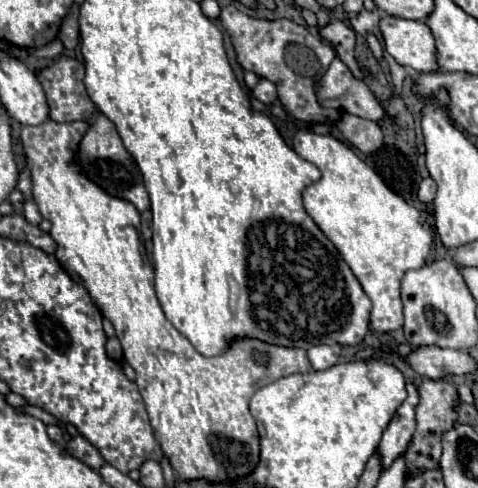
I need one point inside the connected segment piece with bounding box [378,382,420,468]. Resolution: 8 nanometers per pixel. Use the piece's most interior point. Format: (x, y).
(399, 433)

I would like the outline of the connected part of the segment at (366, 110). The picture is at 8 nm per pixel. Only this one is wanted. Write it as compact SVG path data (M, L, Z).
M334 58L322 78L322 84L318 86L318 100L322 100L326 108L340 108L366 120L380 122L388 118L378 96L362 80L354 78L340 58Z

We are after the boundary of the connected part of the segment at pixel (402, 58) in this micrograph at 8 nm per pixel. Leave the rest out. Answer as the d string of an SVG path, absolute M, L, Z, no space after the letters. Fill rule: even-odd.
M384 16L380 20L386 52L404 68L416 72L438 70L434 56L434 38L422 20L406 20L398 16Z

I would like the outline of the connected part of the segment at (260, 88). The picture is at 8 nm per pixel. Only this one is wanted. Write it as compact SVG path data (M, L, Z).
M260 78L258 86L252 90L252 96L263 104L272 104L277 99L277 89L274 82L270 82L266 78Z

